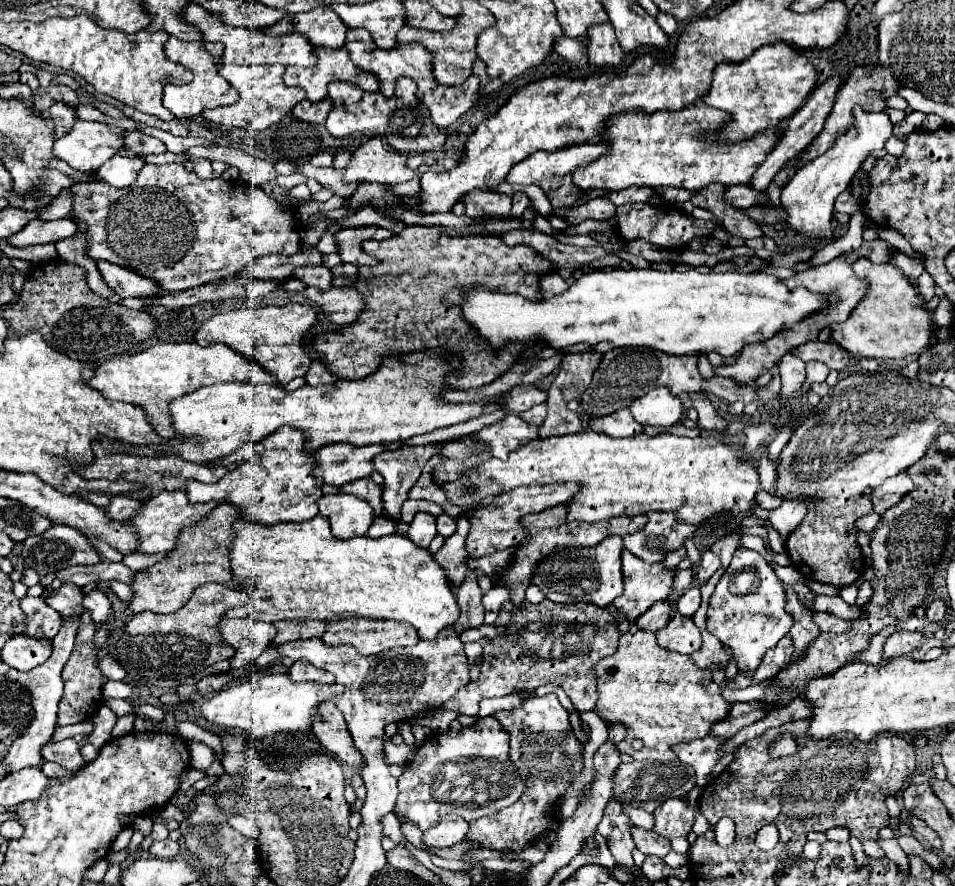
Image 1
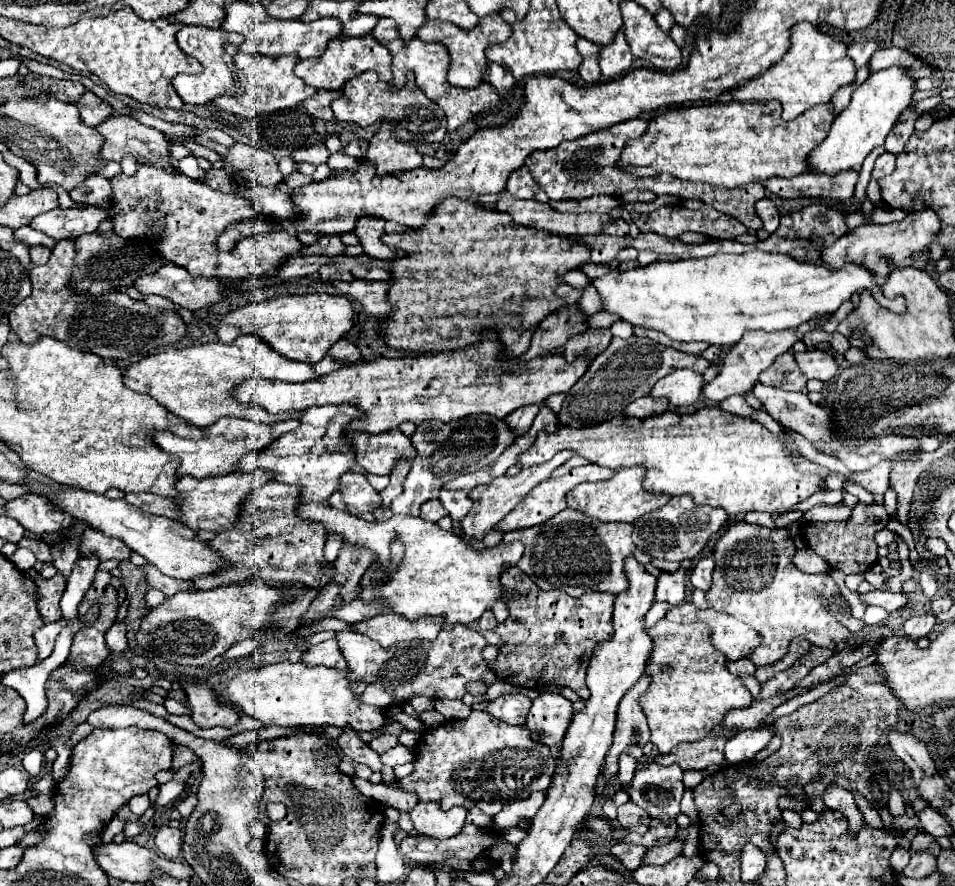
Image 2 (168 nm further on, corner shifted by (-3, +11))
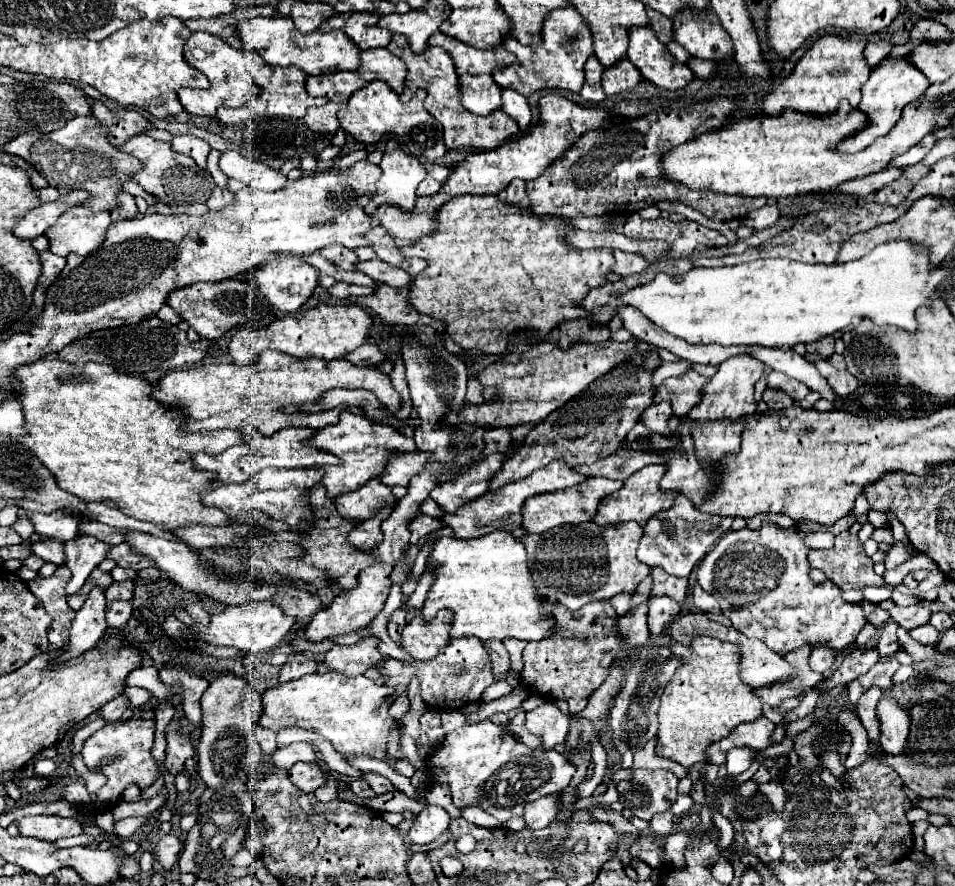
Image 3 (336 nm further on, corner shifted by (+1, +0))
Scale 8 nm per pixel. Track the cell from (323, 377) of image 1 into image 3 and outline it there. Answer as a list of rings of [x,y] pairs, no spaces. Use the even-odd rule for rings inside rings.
[[[362,344],[354,352],[350,352],[350,356],[346,356],[346,360],[352,360],[354,364],[382,364],[382,362],[386,362],[386,356],[382,354],[382,350],[376,344]]]

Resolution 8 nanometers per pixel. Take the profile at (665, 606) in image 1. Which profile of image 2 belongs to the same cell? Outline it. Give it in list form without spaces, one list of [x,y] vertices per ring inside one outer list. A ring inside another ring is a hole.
[[[686,559],[680,563],[680,569],[672,575],[662,573],[656,585],[656,601],[666,601],[670,605],[678,605],[686,597],[686,571],[693,566],[693,561]]]

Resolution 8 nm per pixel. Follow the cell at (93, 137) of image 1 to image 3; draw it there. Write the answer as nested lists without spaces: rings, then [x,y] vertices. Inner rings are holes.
[[[134,136],[134,140],[128,140],[128,144],[120,146],[120,150],[136,156],[144,162],[144,170],[132,176],[134,182],[138,182],[148,194],[156,196],[166,206],[188,206],[188,204],[206,204],[212,190],[214,180],[208,170],[202,170],[196,166],[196,162],[180,152],[172,150],[170,142],[160,142],[150,136]],[[176,170],[176,172],[174,172]]]

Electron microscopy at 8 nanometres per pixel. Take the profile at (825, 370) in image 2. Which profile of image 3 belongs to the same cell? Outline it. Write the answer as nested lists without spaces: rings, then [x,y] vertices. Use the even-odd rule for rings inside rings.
[[[818,360],[816,368],[828,380],[828,384],[832,384],[832,388],[838,396],[850,396],[858,390],[858,380],[850,372],[846,372],[846,370],[840,372],[832,364],[828,364],[826,360]]]

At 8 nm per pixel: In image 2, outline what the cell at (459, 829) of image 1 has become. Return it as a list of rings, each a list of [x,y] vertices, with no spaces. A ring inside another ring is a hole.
[[[418,803],[410,811],[410,819],[420,835],[448,839],[462,831],[466,813],[468,811],[464,807],[452,807],[450,811],[442,811],[436,803]]]

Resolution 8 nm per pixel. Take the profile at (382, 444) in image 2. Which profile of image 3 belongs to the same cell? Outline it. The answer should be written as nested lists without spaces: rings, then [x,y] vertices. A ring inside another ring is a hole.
[[[422,454],[420,456],[396,456],[396,460],[392,460],[392,464],[388,464],[382,482],[388,486],[408,486],[410,478],[418,472],[422,472],[424,462],[430,458],[430,454]]]

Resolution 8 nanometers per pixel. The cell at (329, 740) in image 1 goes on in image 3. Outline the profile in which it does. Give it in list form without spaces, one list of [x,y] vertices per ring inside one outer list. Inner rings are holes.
[[[366,772],[366,774],[364,774],[364,778],[368,780],[370,788],[372,788],[376,794],[396,792],[396,786],[394,786],[394,784],[392,784],[388,778],[384,778],[384,776],[380,776],[380,774],[372,774],[372,772]]]

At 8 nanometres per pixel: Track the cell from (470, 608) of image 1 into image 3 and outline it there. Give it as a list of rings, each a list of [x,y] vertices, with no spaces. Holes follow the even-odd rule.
[[[486,640],[484,646],[488,648],[490,656],[492,656],[492,672],[496,678],[500,680],[506,680],[506,676],[500,676],[500,674],[506,674],[510,670],[510,654],[508,650],[504,648],[504,644],[500,640]]]

